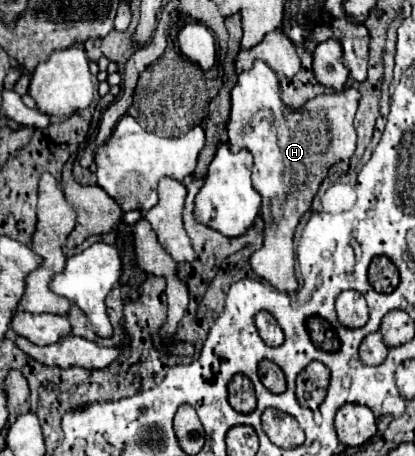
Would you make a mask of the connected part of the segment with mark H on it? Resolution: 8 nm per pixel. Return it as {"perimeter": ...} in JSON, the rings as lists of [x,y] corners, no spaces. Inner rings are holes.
{"perimeter":[[[256,60],[256,64],[248,70],[238,74],[238,82],[232,88],[232,108],[230,108],[230,120],[228,120],[228,144],[232,152],[238,152],[242,148],[250,150],[254,156],[252,166],[252,184],[254,190],[262,196],[262,208],[260,216],[264,220],[264,244],[260,250],[256,250],[250,256],[252,270],[270,282],[274,288],[282,292],[294,292],[298,288],[296,274],[294,274],[294,230],[304,216],[304,212],[310,208],[312,198],[316,196],[322,180],[326,178],[332,164],[350,160],[350,156],[356,150],[356,130],[352,126],[360,92],[354,88],[344,88],[334,94],[322,94],[310,102],[304,104],[302,110],[288,110],[280,100],[280,84],[272,68],[264,64],[262,60]]]}

